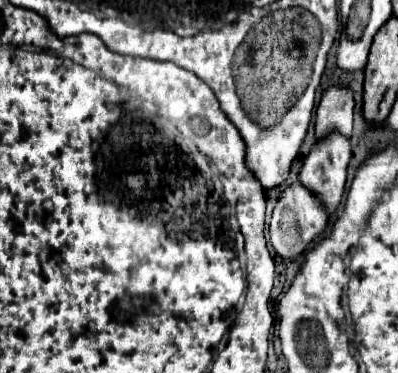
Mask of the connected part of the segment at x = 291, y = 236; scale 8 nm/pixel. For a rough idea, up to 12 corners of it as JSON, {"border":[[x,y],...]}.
{"border":[[302,184],[274,208],[270,242],[296,260],[326,230],[326,212]]}

